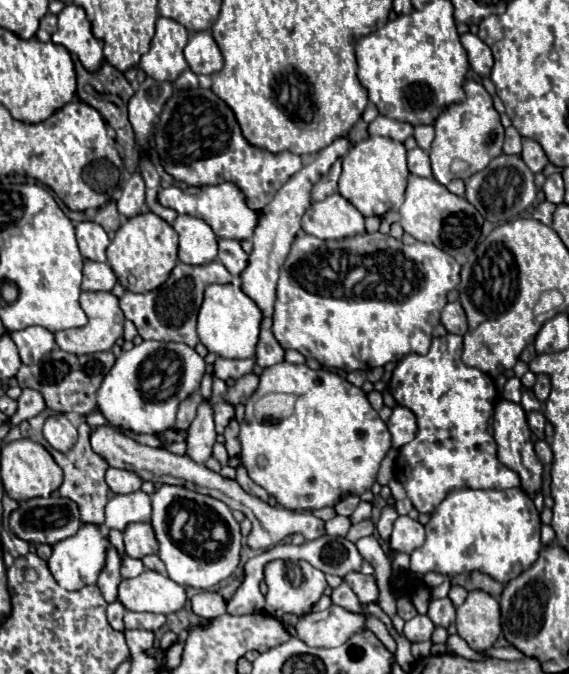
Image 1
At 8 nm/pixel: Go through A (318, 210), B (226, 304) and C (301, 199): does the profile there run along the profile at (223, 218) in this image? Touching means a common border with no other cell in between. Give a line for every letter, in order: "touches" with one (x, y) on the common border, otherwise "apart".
A: apart
B: apart
C: touches (255, 226)

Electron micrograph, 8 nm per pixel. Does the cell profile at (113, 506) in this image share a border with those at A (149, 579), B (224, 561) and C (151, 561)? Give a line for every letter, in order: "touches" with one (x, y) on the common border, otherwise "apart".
A: apart
B: touches (151, 509)
C: apart

